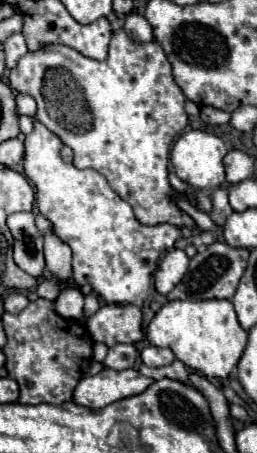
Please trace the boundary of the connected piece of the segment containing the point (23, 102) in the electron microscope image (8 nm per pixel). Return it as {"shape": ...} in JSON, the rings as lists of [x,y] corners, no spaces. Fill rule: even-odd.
{"shape":[[[18,94],[18,96],[16,96],[16,106],[18,106],[18,114],[34,116],[34,110],[36,110],[34,98],[30,98],[30,96],[26,96],[26,94]]]}

